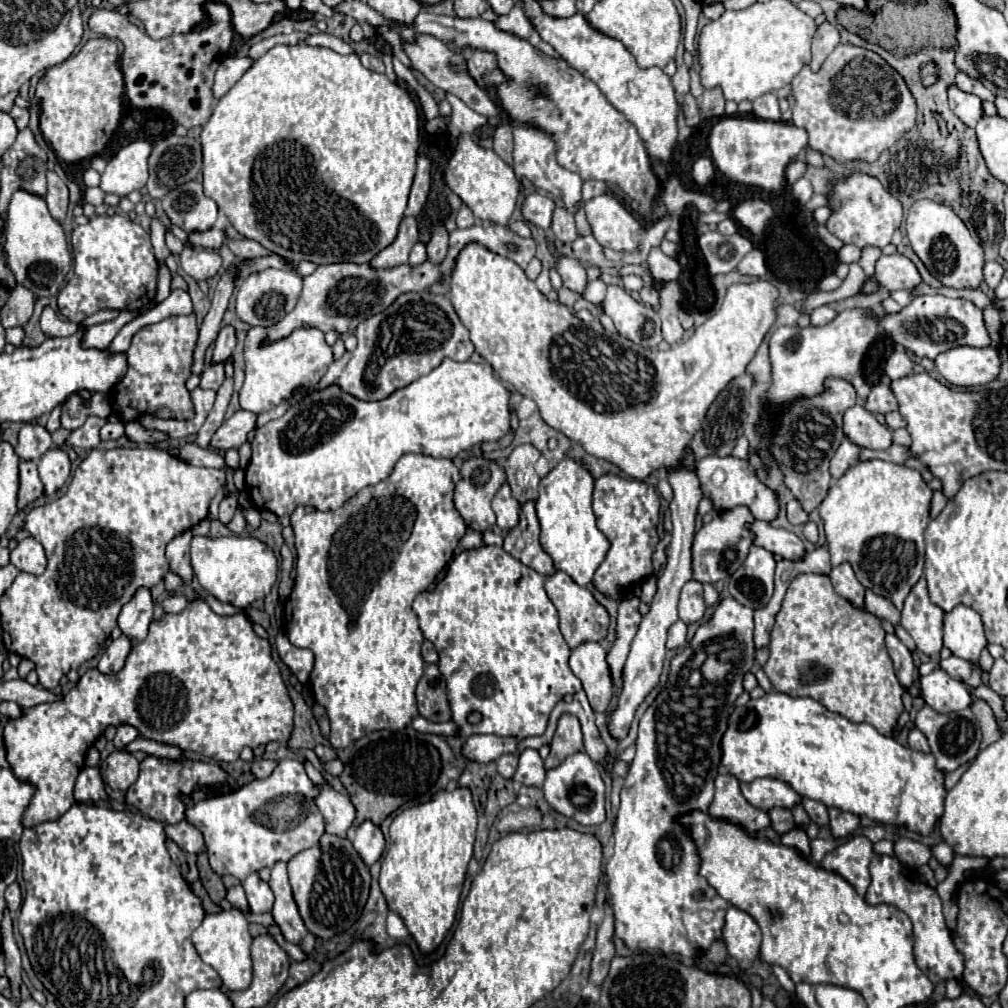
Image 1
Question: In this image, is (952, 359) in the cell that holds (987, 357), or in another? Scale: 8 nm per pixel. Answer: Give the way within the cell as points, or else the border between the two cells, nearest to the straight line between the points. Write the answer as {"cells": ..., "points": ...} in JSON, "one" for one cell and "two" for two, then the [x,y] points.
{"cells":"one","points":[[969,356]]}

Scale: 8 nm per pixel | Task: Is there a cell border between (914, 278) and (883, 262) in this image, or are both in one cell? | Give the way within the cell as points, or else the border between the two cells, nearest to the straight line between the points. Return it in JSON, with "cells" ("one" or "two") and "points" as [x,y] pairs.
{"cells":"one","points":[[899,265]]}

